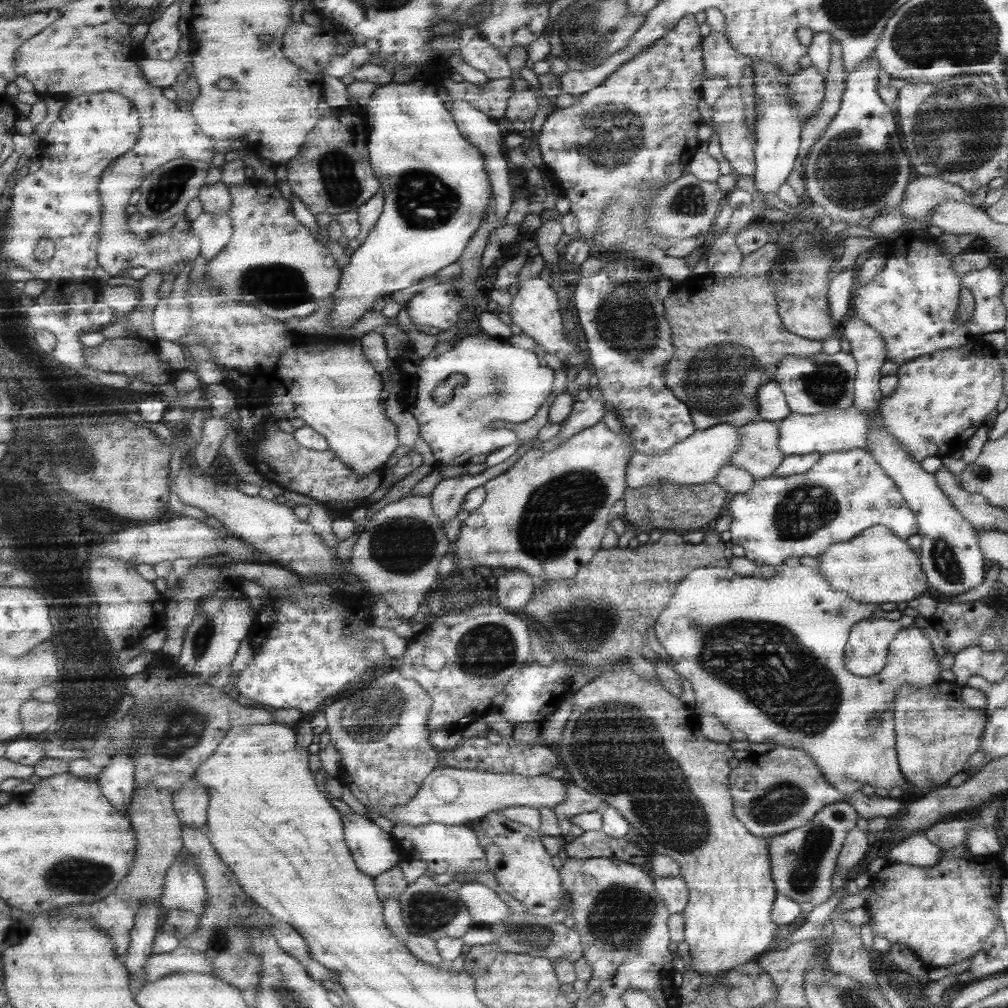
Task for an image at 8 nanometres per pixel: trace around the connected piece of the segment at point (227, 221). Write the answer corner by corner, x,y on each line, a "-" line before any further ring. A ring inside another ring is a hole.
205,210
193,222
191,232
201,240
201,256
207,262
215,260
215,256
219,256
225,250
225,246
233,240
233,234
235,234
231,214
217,216

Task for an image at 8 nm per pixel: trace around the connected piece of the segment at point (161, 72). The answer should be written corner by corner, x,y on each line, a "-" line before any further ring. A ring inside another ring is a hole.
181,52
173,60
147,60
147,58
143,58
141,68
143,68
143,74
149,78
149,82
153,86
165,90
165,88
171,88
173,84
177,84
181,70
187,68
185,60
193,64
191,54
187,54
187,52

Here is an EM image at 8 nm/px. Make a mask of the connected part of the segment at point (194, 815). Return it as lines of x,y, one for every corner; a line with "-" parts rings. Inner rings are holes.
193,778
185,788
181,788
181,792
175,794
175,806
183,826
205,830
209,822
209,792
207,788
201,788
197,778

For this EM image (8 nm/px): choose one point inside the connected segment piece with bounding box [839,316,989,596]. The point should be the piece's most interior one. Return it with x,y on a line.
950,558

